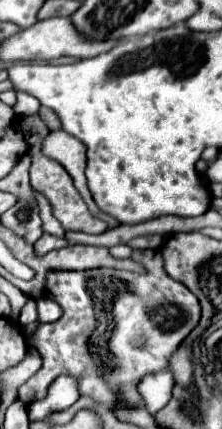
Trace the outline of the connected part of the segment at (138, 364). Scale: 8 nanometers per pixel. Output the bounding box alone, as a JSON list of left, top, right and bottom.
[19,250,201,408]

